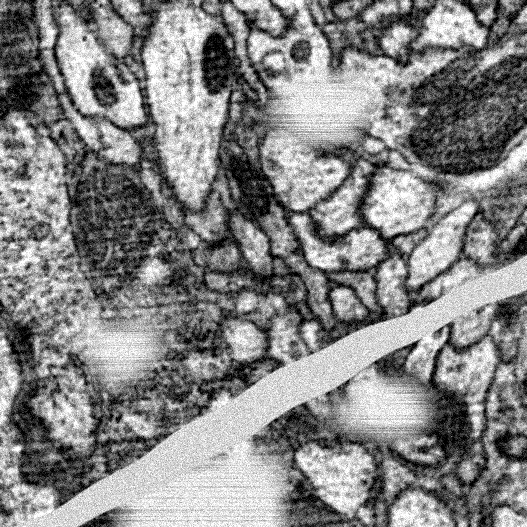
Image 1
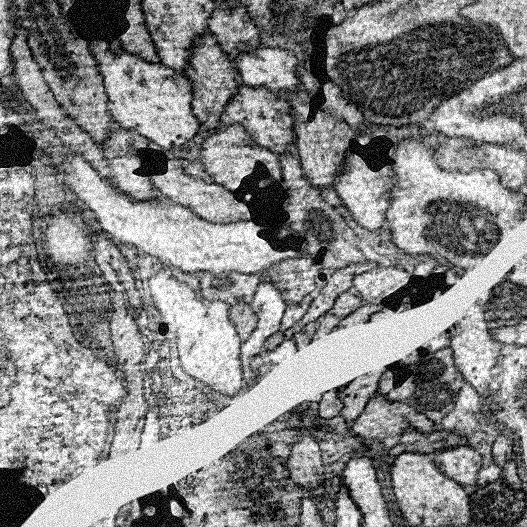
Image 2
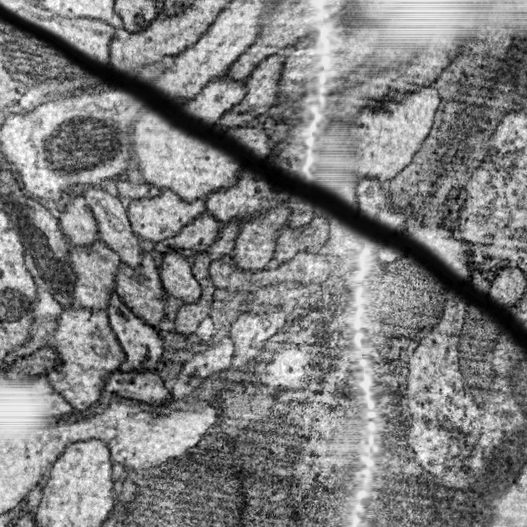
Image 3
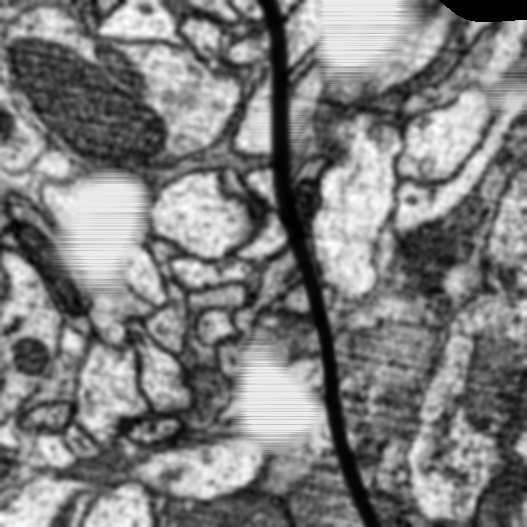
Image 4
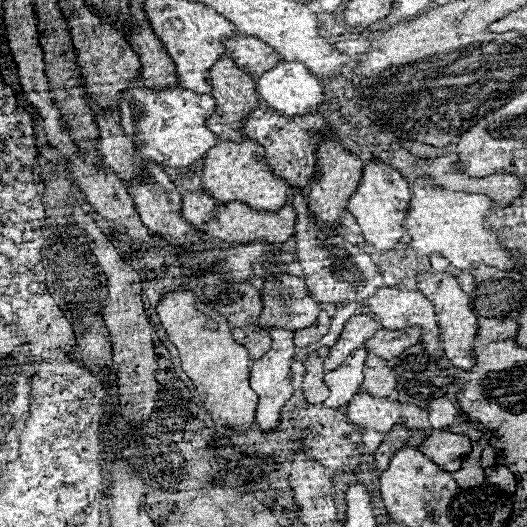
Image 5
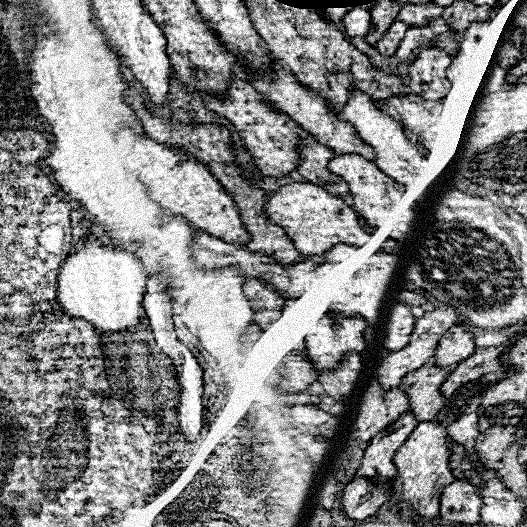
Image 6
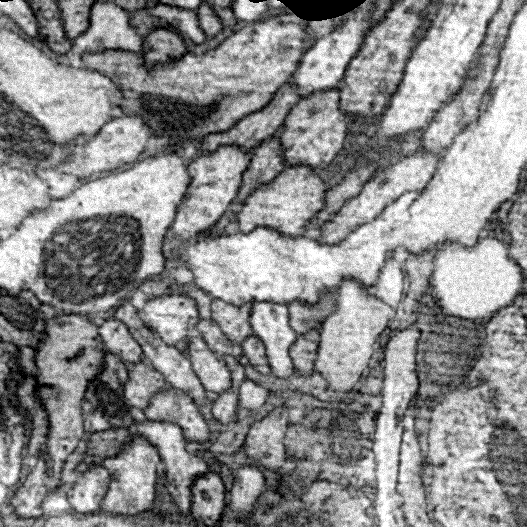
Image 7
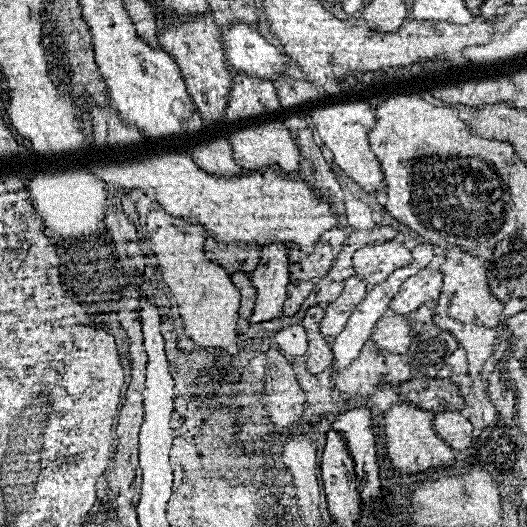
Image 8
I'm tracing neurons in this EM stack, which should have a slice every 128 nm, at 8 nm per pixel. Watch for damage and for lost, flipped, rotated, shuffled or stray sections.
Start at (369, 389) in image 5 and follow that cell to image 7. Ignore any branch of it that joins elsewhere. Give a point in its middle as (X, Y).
(143, 382)

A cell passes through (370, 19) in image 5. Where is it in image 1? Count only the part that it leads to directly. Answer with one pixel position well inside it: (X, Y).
(395, 41)

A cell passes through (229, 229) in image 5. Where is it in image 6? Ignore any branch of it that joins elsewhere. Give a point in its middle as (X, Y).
(180, 181)

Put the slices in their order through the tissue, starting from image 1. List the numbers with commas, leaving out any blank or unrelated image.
1, 4, 3, 6, 7, 8, 2, 5

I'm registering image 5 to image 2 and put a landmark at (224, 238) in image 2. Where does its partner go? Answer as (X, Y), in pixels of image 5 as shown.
(232, 250)

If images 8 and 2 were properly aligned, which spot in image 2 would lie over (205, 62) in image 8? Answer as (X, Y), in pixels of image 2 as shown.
(197, 61)

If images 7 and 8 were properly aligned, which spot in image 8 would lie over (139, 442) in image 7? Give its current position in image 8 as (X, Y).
(408, 385)

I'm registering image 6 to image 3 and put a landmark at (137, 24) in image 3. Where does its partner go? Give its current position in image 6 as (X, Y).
(432, 93)

